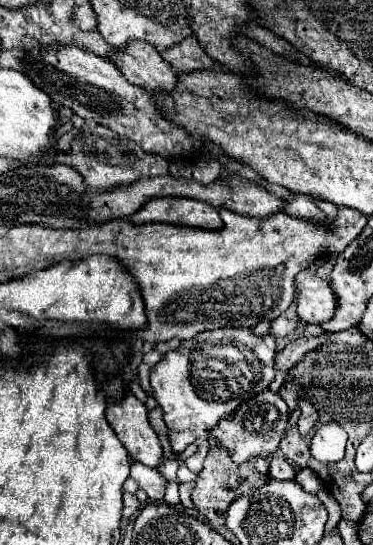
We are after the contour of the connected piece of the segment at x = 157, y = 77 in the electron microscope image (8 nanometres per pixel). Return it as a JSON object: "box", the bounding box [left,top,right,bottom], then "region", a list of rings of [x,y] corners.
{"box":[109,40,177,92],"region":[[[133,40],[127,44],[125,50],[115,48],[113,56],[109,58],[131,84],[137,84],[145,90],[169,92],[177,82],[177,74],[173,72],[173,68],[169,68],[159,52],[147,42]]]}

